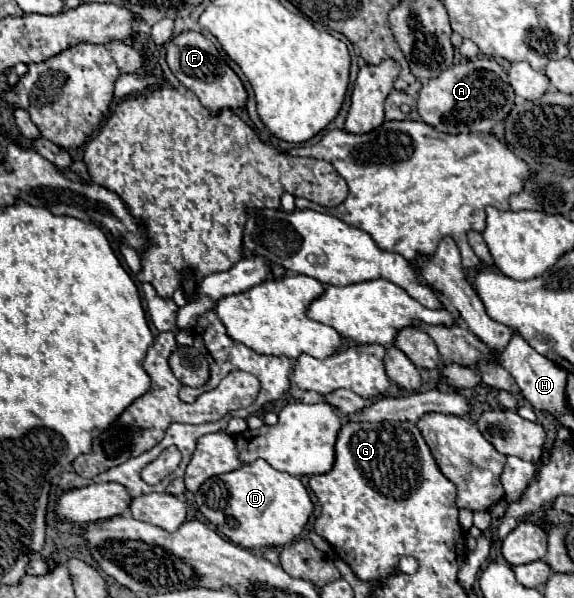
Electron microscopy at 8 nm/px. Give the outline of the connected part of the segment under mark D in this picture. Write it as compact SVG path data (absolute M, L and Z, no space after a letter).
M266 460L242 464L242 468L234 472L208 478L194 494L194 500L198 510L220 534L248 550L262 550L270 546L280 548L294 542L314 512L306 486L296 476L274 470Z

